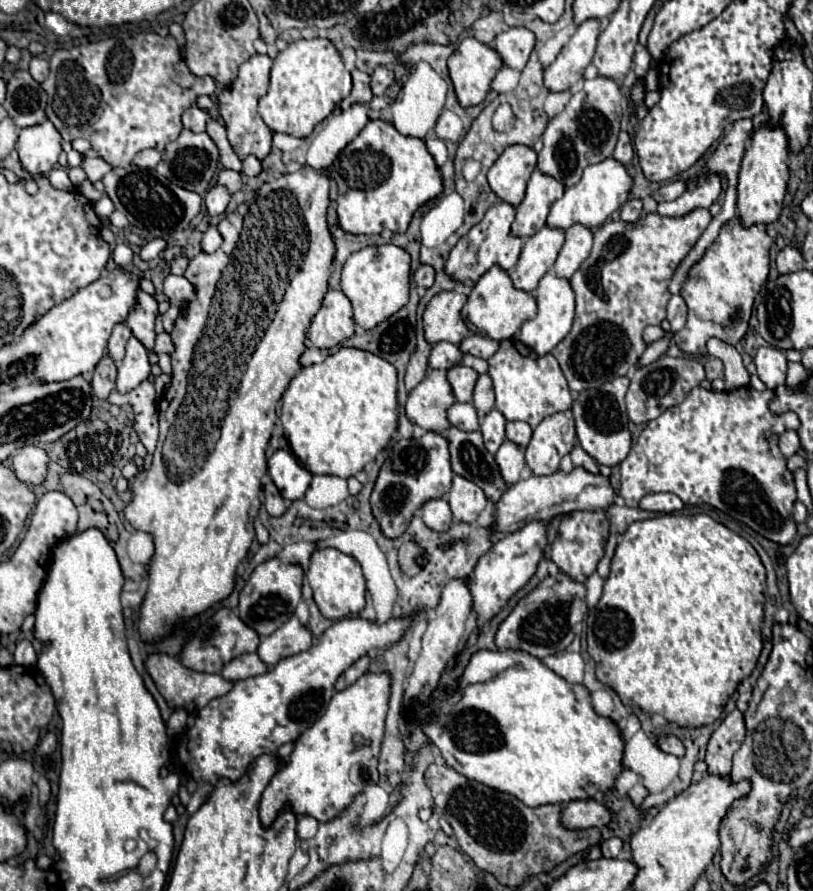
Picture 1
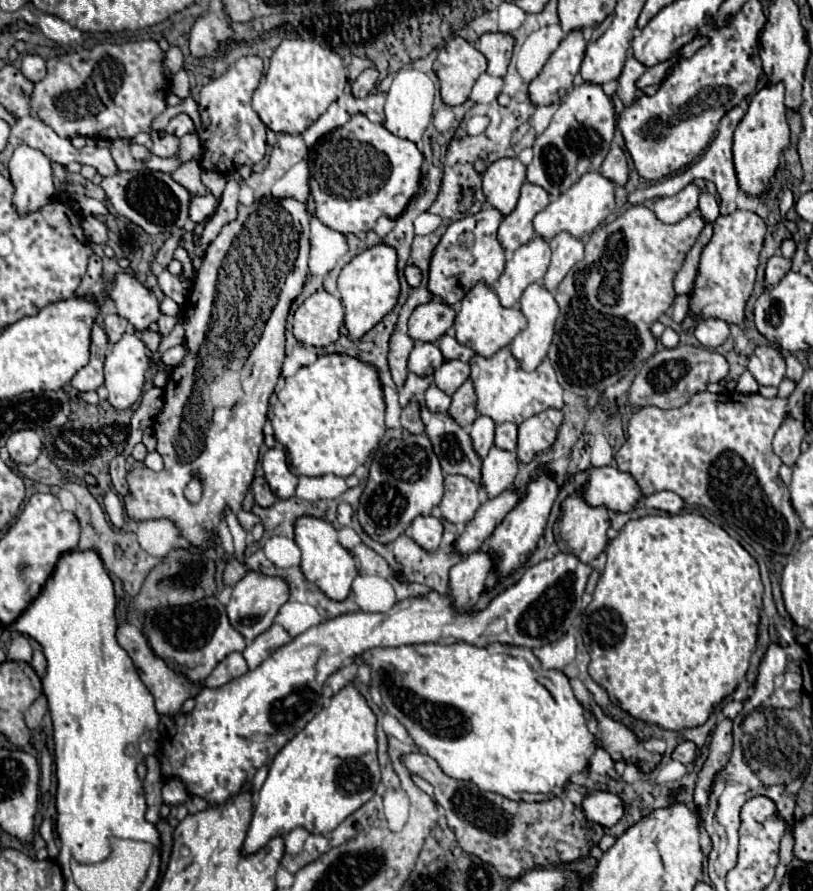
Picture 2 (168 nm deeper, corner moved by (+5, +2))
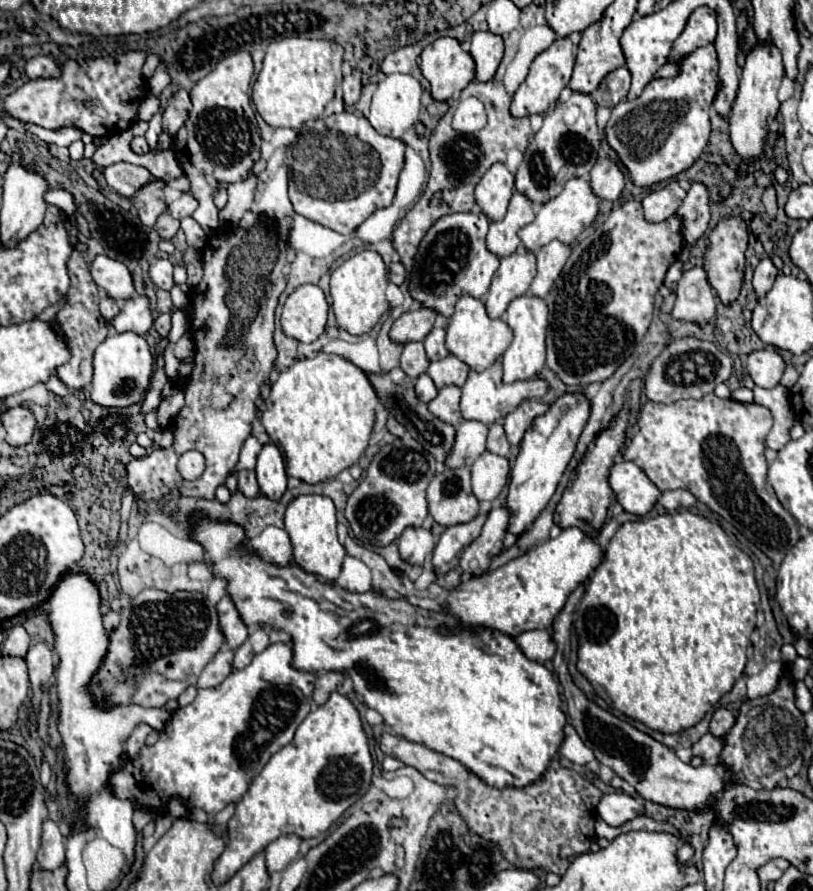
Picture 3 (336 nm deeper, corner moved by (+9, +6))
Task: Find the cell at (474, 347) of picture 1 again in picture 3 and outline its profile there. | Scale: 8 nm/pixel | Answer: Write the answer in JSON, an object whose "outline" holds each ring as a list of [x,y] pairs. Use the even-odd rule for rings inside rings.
{"outline":[[[432,329],[426,335],[424,347],[426,347],[426,355],[428,355],[430,361],[438,361],[438,359],[444,359],[444,357],[450,355],[450,351],[444,345],[444,337],[446,337],[444,329]]]}

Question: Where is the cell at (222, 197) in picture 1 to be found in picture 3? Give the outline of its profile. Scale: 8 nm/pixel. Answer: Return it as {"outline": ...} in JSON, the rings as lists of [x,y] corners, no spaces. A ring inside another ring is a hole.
{"outline":[[[182,193],[178,201],[170,203],[170,215],[176,219],[184,219],[184,217],[190,217],[196,207],[198,207],[198,199],[192,197],[190,193]]]}

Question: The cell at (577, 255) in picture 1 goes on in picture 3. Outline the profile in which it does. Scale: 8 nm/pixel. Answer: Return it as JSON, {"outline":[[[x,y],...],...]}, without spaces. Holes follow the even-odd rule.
{"outline":[[[558,239],[550,241],[548,245],[544,245],[544,247],[536,253],[538,273],[536,273],[536,277],[534,277],[532,285],[530,285],[530,291],[532,291],[534,295],[544,297],[544,295],[552,289],[556,277],[560,275],[562,267],[566,265],[570,253],[572,253],[572,247],[566,245],[566,243],[562,243],[562,241],[558,241]]]}

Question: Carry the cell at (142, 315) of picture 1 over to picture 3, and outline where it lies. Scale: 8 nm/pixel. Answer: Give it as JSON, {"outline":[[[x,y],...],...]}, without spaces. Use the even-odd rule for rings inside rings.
{"outline":[[[98,255],[90,265],[90,273],[96,285],[102,289],[102,293],[106,293],[114,301],[132,299],[136,293],[132,285],[132,275],[128,267],[120,261],[114,261],[106,255]]]}

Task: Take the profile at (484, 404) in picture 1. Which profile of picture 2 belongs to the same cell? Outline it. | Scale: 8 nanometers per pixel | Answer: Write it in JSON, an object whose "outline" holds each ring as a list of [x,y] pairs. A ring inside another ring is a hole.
{"outline":[[[470,379],[454,393],[448,415],[454,421],[458,421],[458,425],[462,425],[464,429],[468,429],[474,423],[478,413],[476,413],[476,393],[474,393],[474,387],[472,387]]]}

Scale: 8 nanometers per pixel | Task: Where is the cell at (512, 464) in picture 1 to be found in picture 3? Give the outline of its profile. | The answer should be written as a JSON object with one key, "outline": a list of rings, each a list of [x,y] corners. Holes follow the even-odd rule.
{"outline":[[[482,453],[472,465],[472,491],[478,501],[492,501],[508,483],[510,463],[496,453]]]}

